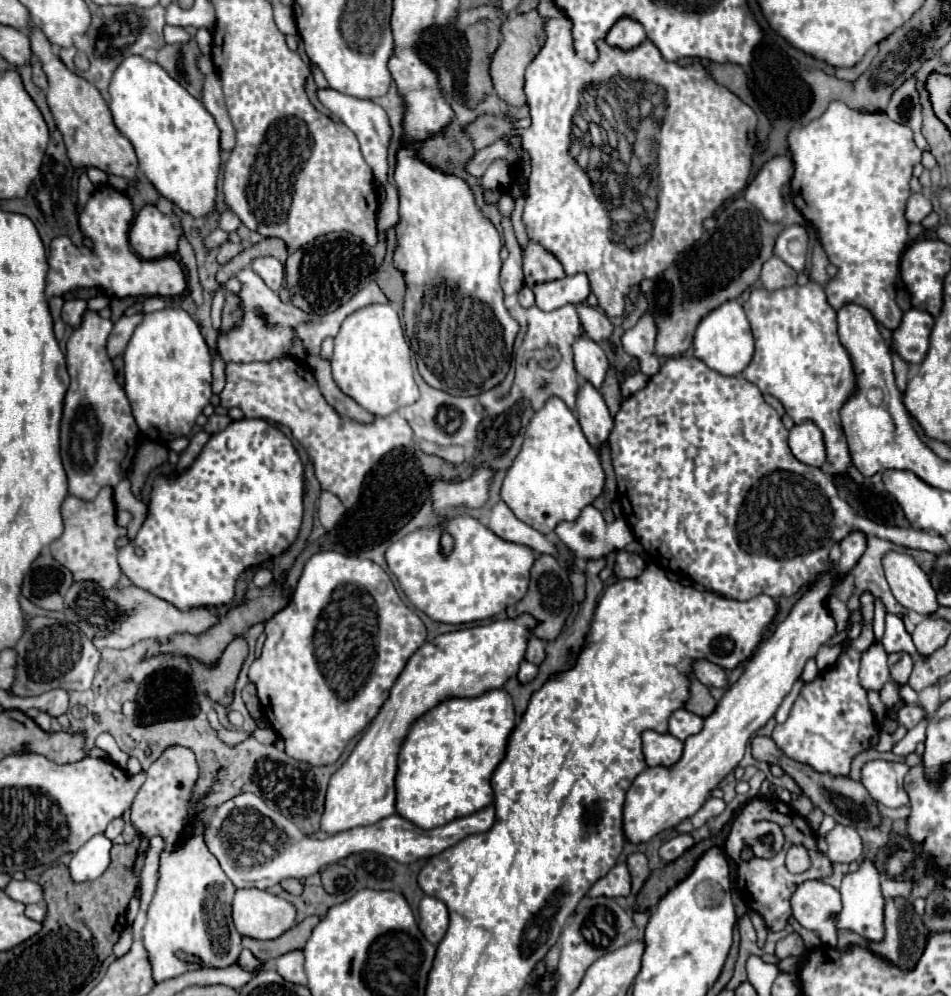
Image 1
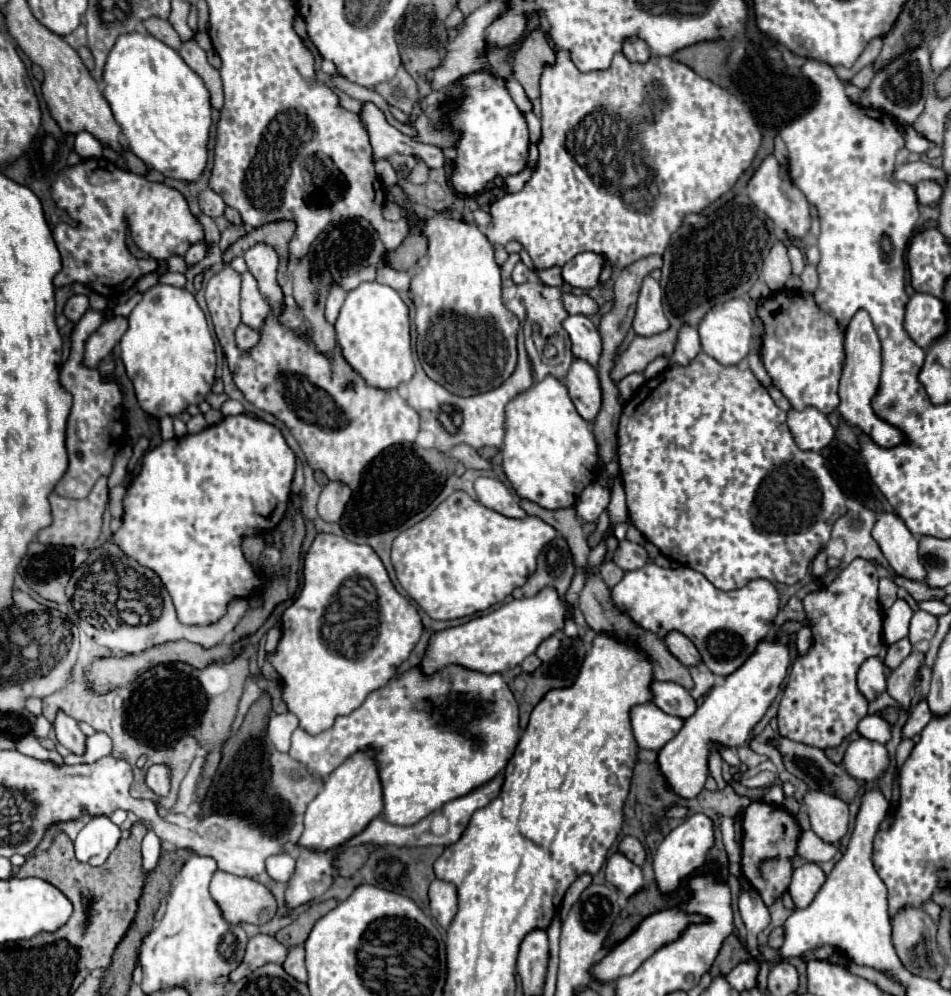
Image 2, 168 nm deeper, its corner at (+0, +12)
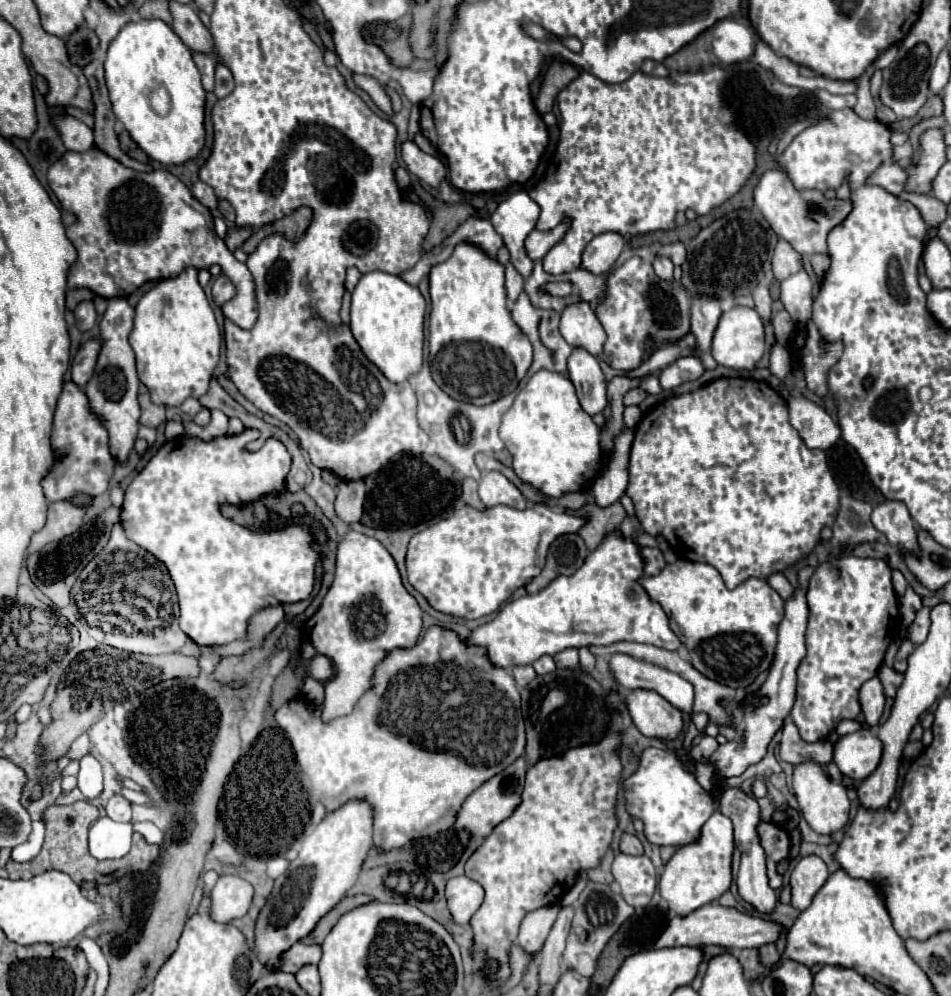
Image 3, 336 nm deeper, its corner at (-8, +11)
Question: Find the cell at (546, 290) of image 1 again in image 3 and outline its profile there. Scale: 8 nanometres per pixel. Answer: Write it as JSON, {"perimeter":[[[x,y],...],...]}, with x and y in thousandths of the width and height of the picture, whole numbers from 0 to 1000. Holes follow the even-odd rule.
{"perimeter":[[[633,233],[620,241],[612,255],[612,267],[625,275],[637,275],[656,249],[656,237],[650,233]]]}

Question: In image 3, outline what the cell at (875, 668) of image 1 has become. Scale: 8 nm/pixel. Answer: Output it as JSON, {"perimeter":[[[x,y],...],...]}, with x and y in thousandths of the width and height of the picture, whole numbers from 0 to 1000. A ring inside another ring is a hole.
{"perimeter":[[[915,681],[915,685],[909,685],[904,691],[904,709],[906,709],[906,717],[911,721],[913,729],[921,729],[923,723],[927,721],[930,715],[930,697],[927,697],[927,687],[923,685],[923,681]]]}

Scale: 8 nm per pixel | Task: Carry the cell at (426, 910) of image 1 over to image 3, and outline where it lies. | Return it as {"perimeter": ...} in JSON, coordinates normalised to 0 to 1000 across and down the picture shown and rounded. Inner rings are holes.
{"perimeter":[[[482,880],[471,884],[469,904],[473,910],[473,918],[477,918],[477,924],[482,928],[490,928],[505,912],[509,904],[509,892],[492,880]]]}

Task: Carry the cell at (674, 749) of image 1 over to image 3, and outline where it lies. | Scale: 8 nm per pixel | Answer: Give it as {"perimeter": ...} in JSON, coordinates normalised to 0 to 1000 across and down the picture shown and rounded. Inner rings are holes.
{"perimeter":[[[671,691],[658,695],[658,709],[665,725],[677,739],[709,743],[717,735],[717,715],[688,693]]]}

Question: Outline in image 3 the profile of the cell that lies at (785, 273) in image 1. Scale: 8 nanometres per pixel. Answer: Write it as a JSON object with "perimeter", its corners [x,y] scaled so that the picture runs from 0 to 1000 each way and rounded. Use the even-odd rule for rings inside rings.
{"perimeter":[[[820,241],[816,245],[814,257],[812,257],[812,271],[814,271],[814,279],[818,283],[822,283],[831,275],[837,275],[839,271],[843,271],[841,255],[826,241]]]}

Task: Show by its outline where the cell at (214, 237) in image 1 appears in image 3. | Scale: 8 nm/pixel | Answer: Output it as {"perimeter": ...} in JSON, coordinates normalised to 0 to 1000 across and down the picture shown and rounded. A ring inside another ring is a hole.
{"perimeter":[[[196,269],[189,277],[166,283],[147,299],[137,347],[143,355],[145,380],[158,392],[162,406],[189,408],[196,400],[210,400],[217,396],[231,361],[231,329],[208,285],[208,271]]]}

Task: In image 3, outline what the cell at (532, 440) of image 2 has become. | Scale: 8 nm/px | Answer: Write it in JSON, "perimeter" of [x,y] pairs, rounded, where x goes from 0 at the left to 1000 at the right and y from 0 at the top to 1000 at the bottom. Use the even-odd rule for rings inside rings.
{"perimeter":[[[566,371],[545,394],[538,410],[528,418],[526,440],[538,456],[538,470],[553,486],[574,498],[612,492],[633,472],[631,432],[608,404],[604,386],[589,373]]]}

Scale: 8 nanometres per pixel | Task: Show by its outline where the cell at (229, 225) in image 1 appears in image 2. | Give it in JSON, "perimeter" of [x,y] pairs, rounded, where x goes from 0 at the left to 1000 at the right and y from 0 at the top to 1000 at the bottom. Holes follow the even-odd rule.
{"perimeter":[[[217,190],[217,192],[210,194],[210,210],[212,210],[215,216],[227,220],[227,218],[236,216],[238,204],[236,204],[236,200],[229,194],[225,194],[223,190]]]}

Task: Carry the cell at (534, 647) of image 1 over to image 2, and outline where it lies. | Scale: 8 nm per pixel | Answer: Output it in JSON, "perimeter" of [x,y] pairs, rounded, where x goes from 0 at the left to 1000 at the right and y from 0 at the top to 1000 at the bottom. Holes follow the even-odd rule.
{"perimeter":[[[578,638],[576,642],[572,642],[572,644],[566,648],[566,652],[564,652],[564,658],[566,658],[570,664],[578,664],[578,662],[585,658],[587,650],[589,650],[589,640],[585,640],[585,638]]]}

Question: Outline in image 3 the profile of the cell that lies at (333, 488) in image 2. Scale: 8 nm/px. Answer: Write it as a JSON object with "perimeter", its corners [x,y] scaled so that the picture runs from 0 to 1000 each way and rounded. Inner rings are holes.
{"perimeter":[[[381,482],[358,484],[353,496],[353,516],[366,526],[379,524],[383,514],[383,502],[385,502],[385,486]]]}

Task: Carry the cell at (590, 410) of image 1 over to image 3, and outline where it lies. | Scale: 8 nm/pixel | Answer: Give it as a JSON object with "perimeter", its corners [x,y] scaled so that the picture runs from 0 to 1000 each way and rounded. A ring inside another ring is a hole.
{"perimeter":[[[604,349],[597,359],[597,380],[606,388],[612,410],[625,418],[637,408],[637,382],[627,357],[614,349]]]}

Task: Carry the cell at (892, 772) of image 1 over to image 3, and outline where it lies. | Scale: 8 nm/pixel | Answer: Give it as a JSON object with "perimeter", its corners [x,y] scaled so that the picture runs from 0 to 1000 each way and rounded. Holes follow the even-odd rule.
{"perimeter":[[[904,731],[898,737],[887,737],[877,747],[877,767],[887,779],[906,785],[915,779],[927,759],[927,745],[915,731]]]}

